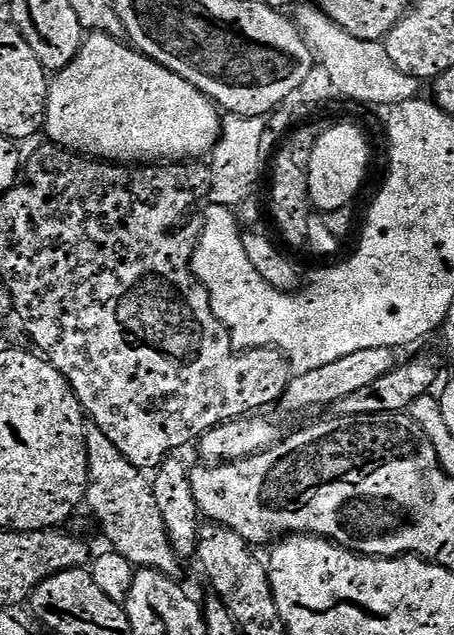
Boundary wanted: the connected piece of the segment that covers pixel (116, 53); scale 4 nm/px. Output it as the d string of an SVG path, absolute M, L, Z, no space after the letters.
M93 32L80 47L80 54L64 69L59 70L51 78L48 87L48 112L44 114L44 129L48 133L47 140L85 157L103 159L109 163L188 163L193 159L204 159L209 156L216 142L221 138L222 113L219 108L202 91L198 91L186 79L174 75L157 61L150 60L135 48L129 47L123 40L108 37L105 33Z

